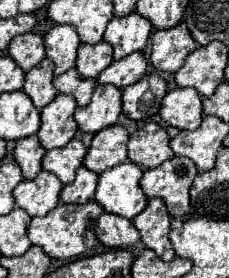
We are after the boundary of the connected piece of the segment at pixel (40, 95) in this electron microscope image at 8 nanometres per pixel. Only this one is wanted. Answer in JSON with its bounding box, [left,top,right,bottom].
[22,58,58,108]

